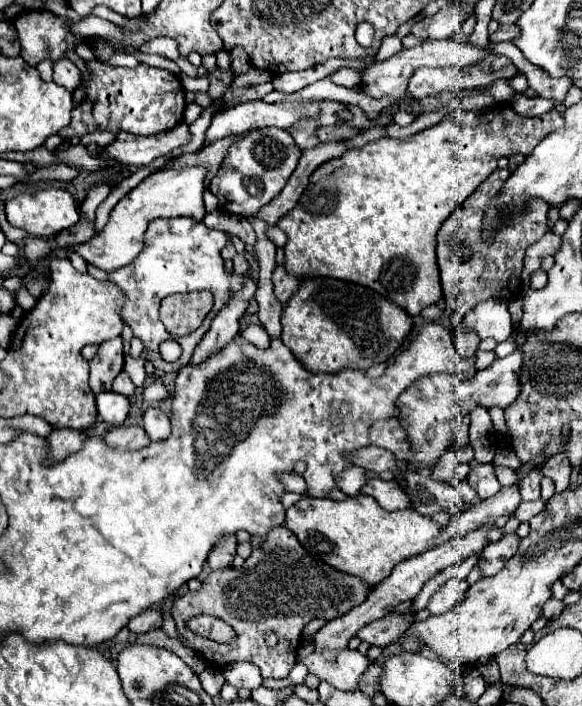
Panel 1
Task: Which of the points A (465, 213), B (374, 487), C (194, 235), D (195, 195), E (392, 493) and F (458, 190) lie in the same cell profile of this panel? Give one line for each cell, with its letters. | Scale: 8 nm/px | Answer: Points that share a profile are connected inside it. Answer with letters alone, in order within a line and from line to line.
A
B E
C
D
F

